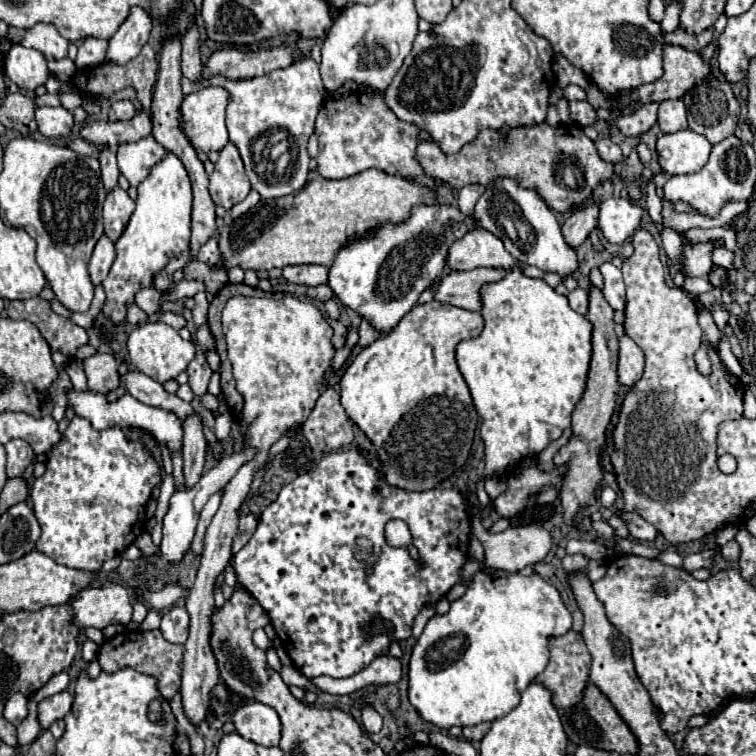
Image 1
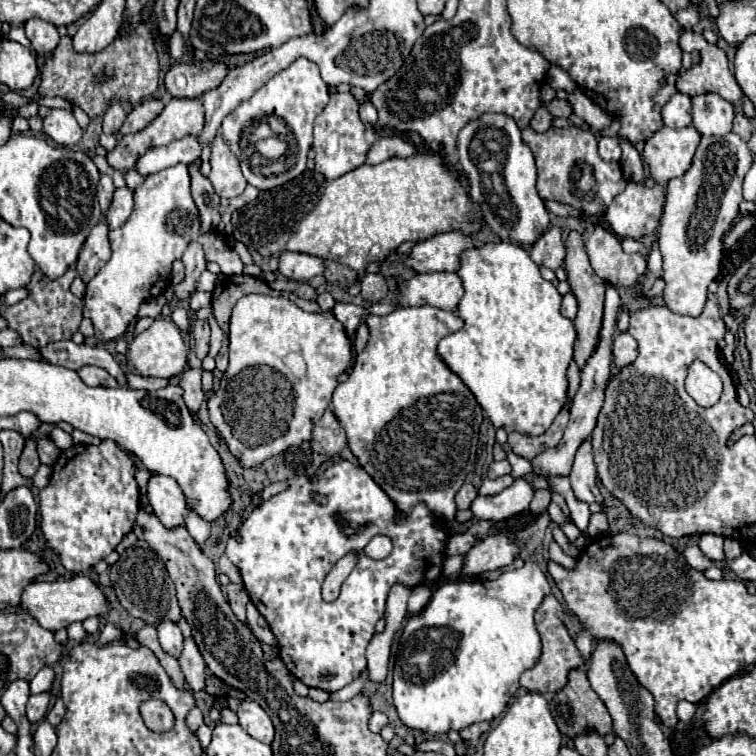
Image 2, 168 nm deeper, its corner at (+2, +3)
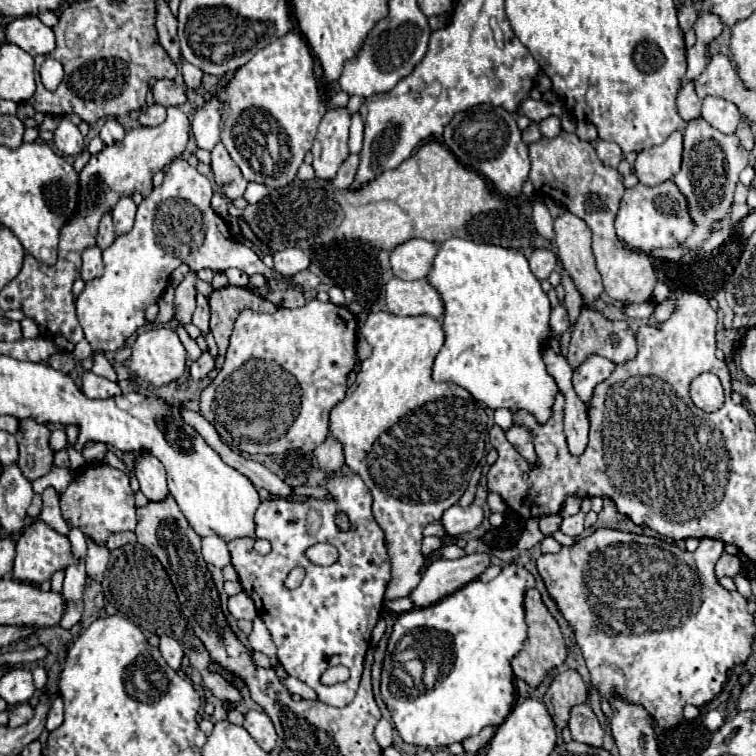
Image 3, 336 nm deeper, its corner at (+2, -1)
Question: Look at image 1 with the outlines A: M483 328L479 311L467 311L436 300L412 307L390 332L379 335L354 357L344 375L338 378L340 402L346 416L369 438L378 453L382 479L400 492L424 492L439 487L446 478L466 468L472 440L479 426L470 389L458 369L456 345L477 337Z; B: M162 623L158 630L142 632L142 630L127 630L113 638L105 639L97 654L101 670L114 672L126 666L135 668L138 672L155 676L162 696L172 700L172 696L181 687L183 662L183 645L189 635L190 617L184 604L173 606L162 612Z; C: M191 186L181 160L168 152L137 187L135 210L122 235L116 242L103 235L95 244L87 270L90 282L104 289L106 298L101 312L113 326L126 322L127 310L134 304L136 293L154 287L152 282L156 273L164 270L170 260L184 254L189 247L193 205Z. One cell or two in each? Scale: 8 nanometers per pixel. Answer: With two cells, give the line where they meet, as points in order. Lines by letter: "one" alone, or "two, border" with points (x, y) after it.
A: one
B: two, border (159, 628), (161, 634), (171, 643), (182, 645)
C: two, border (114, 242), (115, 258), (101, 285)

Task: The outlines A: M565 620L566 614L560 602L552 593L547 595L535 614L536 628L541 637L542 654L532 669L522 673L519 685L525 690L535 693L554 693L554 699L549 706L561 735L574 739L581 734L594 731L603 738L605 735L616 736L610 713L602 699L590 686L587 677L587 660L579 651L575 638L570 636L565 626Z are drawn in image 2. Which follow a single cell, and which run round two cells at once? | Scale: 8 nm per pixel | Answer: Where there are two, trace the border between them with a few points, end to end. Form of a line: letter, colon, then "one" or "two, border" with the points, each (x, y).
A: two, border (585, 667), (579, 666), (574, 668), (567, 676), (567, 683), (554, 694)

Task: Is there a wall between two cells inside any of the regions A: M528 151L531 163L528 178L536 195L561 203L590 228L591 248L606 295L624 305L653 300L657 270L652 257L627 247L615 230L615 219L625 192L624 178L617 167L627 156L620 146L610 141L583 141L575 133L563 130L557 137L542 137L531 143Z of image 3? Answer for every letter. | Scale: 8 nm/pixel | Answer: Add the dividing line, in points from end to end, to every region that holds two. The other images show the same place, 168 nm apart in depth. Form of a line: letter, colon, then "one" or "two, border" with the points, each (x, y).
A: two, border (594, 142), (594, 150), (598, 158), (604, 164), (616, 168)

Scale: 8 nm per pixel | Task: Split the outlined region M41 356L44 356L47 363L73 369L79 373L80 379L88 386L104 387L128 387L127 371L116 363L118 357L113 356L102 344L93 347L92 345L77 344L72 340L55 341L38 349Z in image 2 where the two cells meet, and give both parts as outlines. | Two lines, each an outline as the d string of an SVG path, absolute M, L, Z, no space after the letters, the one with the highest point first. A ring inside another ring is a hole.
M72 340L55 341L38 349L47 363L73 369L78 372L85 365L97 365L106 369L120 387L128 387L127 371L116 363L118 357L113 356L102 344L92 345L77 344Z
M85 365L77 373L84 384L88 386L119 387L116 379L106 369L101 369L97 365Z

